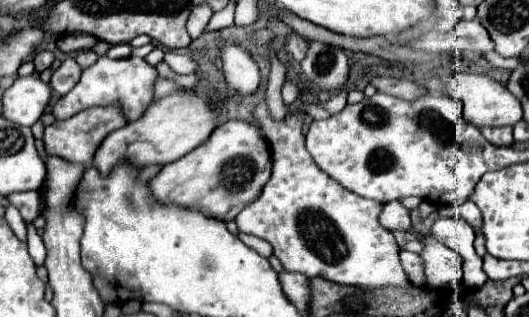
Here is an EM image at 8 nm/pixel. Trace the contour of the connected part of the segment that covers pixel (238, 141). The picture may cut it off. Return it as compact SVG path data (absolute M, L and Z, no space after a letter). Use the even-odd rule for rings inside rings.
M230 120L218 126L208 142L194 148L180 160L166 164L160 174L150 180L150 190L160 202L174 202L228 222L260 196L270 174L272 158L262 130L244 120Z

